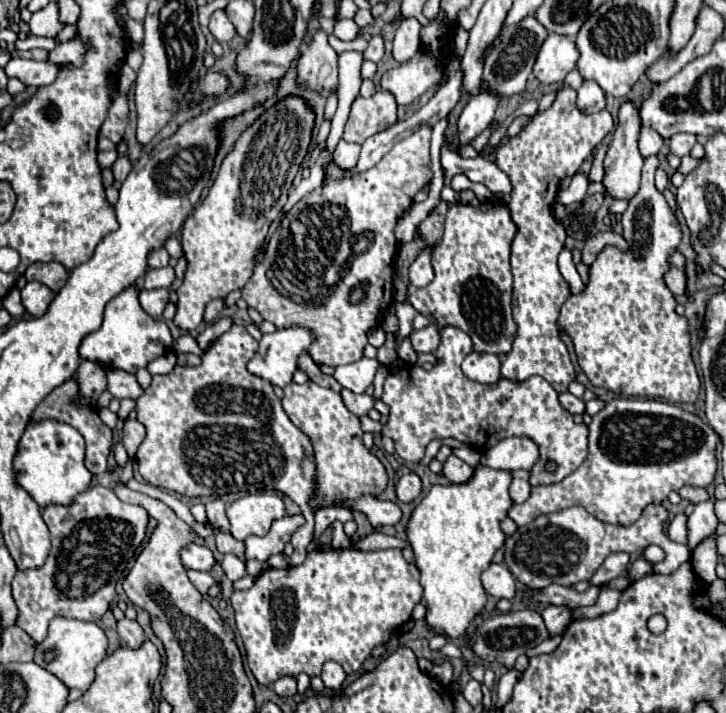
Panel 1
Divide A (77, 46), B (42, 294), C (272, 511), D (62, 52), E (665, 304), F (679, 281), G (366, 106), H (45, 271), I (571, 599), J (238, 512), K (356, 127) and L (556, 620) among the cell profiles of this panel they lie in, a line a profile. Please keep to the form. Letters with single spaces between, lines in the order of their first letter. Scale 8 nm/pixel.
A D
B
C J
E
F
G K
H
I
L

